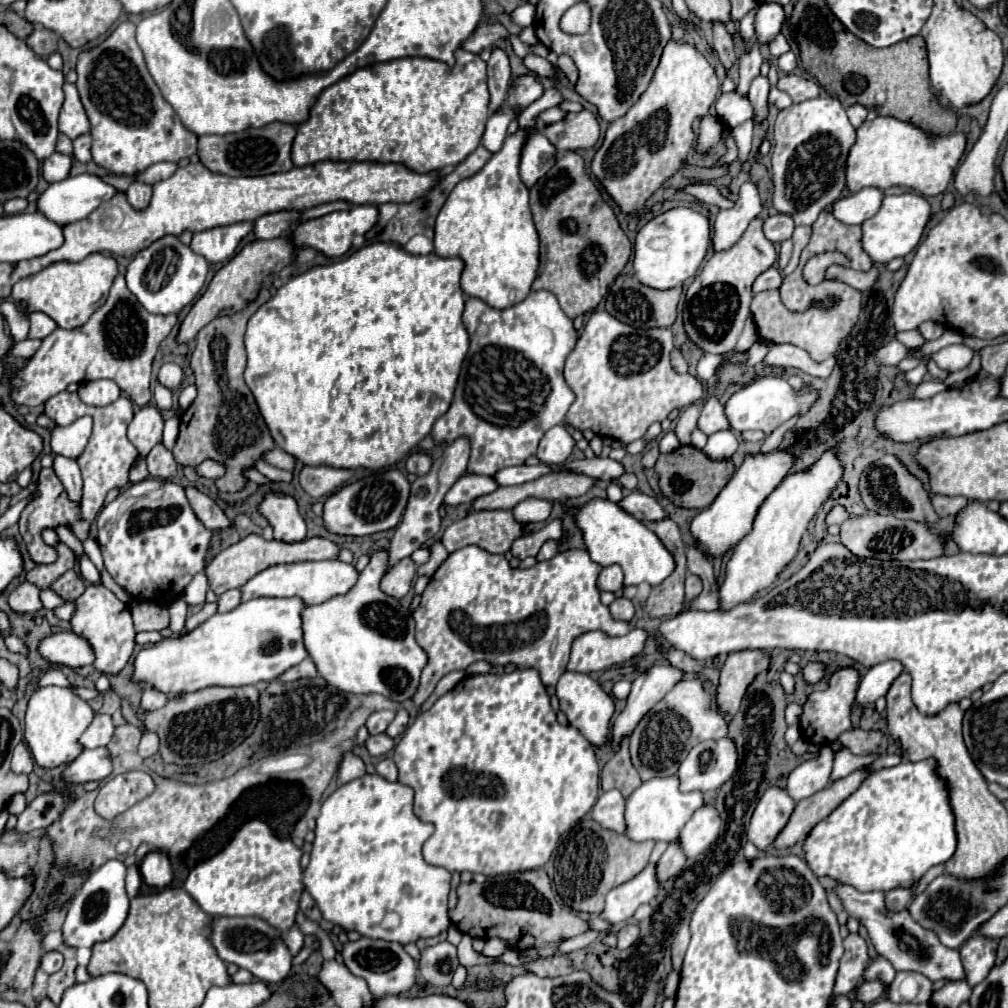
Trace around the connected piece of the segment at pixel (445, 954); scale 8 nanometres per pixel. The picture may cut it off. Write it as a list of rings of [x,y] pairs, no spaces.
[[[440,942],[432,948],[422,950],[418,970],[420,970],[420,976],[432,986],[438,986],[438,988],[448,986],[452,982],[456,968],[458,968],[456,946],[452,946],[450,942]]]

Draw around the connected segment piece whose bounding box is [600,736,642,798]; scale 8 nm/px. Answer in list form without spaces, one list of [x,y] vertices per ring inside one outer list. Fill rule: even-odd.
[[[630,736],[622,738],[620,750],[612,756],[612,760],[604,766],[602,776],[600,776],[600,784],[602,790],[620,790],[624,794],[624,798],[630,796],[630,792],[642,784],[636,768],[632,766],[630,760],[630,752],[628,752],[628,744],[630,744]]]

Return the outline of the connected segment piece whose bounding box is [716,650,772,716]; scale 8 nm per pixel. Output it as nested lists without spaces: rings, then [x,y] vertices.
[[[742,650],[728,654],[726,664],[720,670],[720,684],[716,702],[720,712],[736,714],[748,686],[754,682],[756,674],[768,670],[772,658],[768,650]]]

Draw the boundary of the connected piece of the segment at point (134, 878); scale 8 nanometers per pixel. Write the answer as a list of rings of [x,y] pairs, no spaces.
[[[130,866],[128,876],[126,876],[126,892],[130,898],[134,898],[136,892],[139,892],[140,884],[142,884],[142,876],[140,876],[138,866]]]

